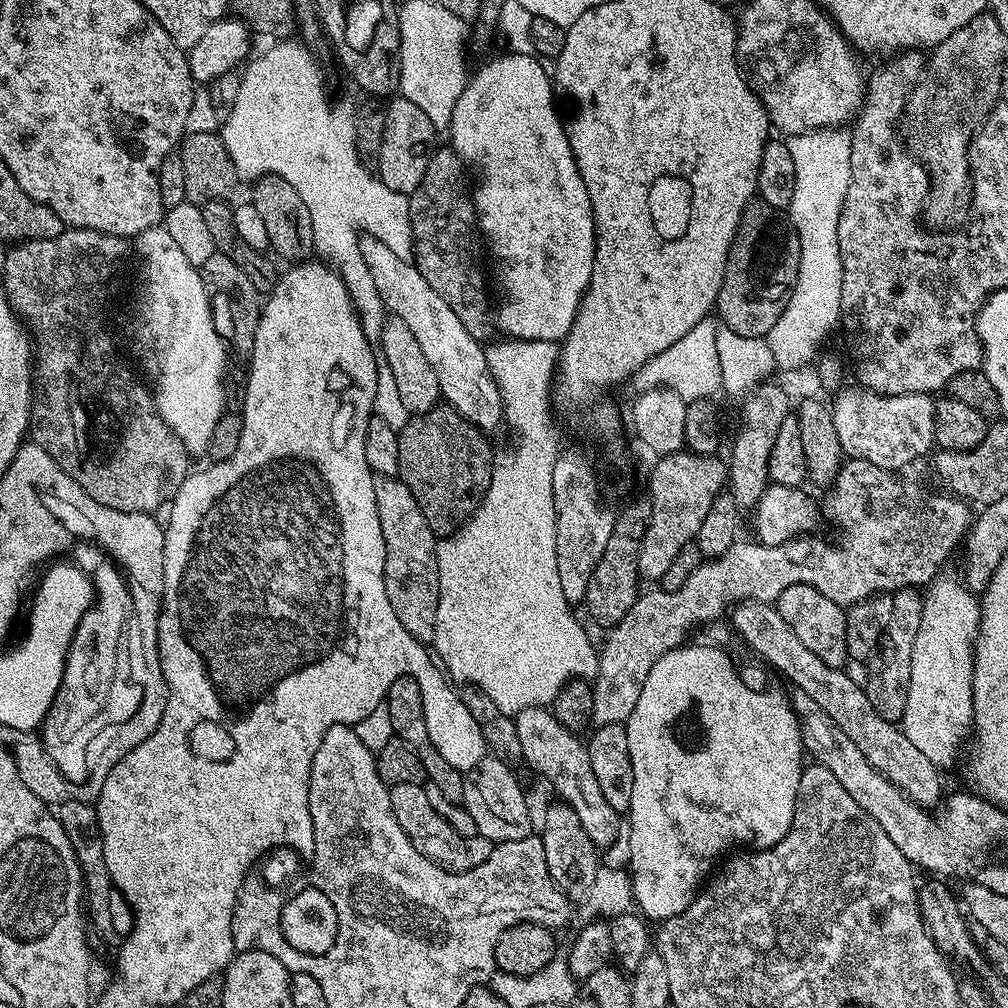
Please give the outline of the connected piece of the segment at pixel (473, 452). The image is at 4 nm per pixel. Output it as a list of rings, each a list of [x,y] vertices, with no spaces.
[[[447,406],[413,415],[398,433],[398,479],[412,491],[414,502],[437,537],[452,535],[486,498],[494,463],[488,440],[485,433]]]

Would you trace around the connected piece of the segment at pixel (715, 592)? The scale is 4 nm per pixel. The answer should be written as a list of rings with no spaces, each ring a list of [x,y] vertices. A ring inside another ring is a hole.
[[[851,458],[845,459],[844,463],[840,465],[840,472],[836,475],[836,481],[827,489],[828,501],[822,504],[822,508],[828,511],[828,516],[834,523],[840,527],[840,541],[837,544],[831,544],[828,540],[823,540],[817,534],[805,534],[803,536],[795,536],[793,540],[784,540],[778,546],[766,546],[759,542],[751,542],[752,544],[744,544],[744,542],[737,542],[734,546],[730,546],[730,550],[726,550],[726,554],[722,554],[713,560],[704,560],[698,566],[698,570],[694,570],[694,574],[690,574],[690,578],[686,578],[682,590],[674,590],[673,592],[662,592],[659,590],[641,591],[637,596],[634,606],[630,606],[630,610],[626,614],[626,618],[622,618],[622,622],[618,622],[615,628],[607,633],[608,641],[605,642],[604,648],[599,649],[598,655],[600,658],[600,668],[596,671],[596,678],[594,681],[594,691],[592,697],[594,698],[594,710],[592,712],[593,725],[599,726],[601,724],[624,724],[630,718],[630,714],[634,714],[634,706],[638,706],[638,694],[642,694],[642,686],[646,682],[646,674],[650,674],[650,670],[654,666],[654,662],[658,662],[658,658],[662,658],[662,654],[666,654],[670,650],[681,647],[689,639],[688,636],[695,630],[699,624],[703,626],[711,625],[720,615],[727,613],[733,606],[746,601],[757,600],[763,604],[772,604],[782,594],[782,590],[786,590],[789,586],[798,586],[805,584],[806,586],[814,586],[814,590],[818,590],[818,594],[826,594],[826,598],[830,598],[830,602],[847,606],[849,604],[858,604],[861,602],[871,601],[871,596],[876,596],[879,592],[891,594],[897,592],[900,588],[916,588],[917,586],[927,586],[937,579],[940,567],[948,560],[948,555],[952,550],[961,543],[967,533],[973,519],[974,512],[965,501],[951,495],[944,494],[939,496],[936,492],[927,492],[924,488],[919,488],[916,484],[911,484],[908,480],[903,480],[903,475],[897,474],[895,471],[883,468],[882,466],[874,466],[874,462],[866,462],[865,460],[853,460]]]

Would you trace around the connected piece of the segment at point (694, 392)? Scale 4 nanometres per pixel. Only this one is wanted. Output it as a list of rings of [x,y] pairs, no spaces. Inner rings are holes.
[[[713,319],[698,322],[681,341],[674,342],[669,349],[652,356],[628,381],[635,395],[654,388],[674,390],[685,403],[705,400],[721,391],[721,370],[718,363],[717,323]]]

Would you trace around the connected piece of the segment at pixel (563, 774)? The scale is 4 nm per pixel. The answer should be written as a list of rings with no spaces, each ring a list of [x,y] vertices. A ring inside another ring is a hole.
[[[547,707],[527,708],[517,712],[514,719],[523,759],[527,762],[529,760],[533,770],[552,783],[553,790],[560,795],[557,797],[572,807],[574,814],[578,814],[582,830],[586,830],[590,842],[594,842],[597,849],[605,850],[614,844],[618,838],[622,816],[606,802],[605,795],[594,778],[587,743],[577,733],[566,730],[566,726],[562,726]]]

